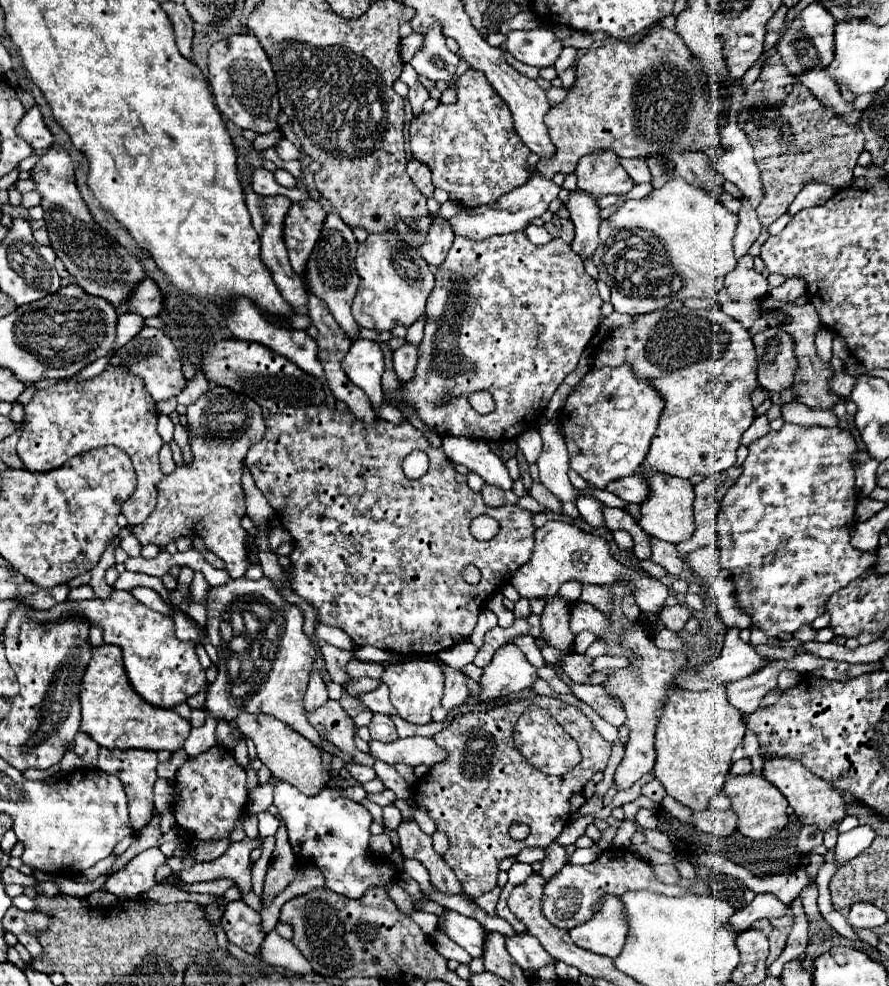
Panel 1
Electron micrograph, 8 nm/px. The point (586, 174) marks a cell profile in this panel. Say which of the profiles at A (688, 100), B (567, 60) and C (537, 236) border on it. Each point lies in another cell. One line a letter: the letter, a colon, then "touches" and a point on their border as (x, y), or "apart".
A: touches (593, 152)
B: apart
C: apart

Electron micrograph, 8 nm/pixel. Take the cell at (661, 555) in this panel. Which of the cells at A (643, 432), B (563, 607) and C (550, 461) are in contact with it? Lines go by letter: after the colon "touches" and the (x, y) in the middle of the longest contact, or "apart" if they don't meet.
A: apart
B: apart
C: apart

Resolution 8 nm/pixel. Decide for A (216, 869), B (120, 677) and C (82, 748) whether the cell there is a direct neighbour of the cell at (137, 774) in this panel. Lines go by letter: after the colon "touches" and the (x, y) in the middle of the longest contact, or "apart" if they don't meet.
A: apart
B: touches (128, 748)
C: touches (97, 757)

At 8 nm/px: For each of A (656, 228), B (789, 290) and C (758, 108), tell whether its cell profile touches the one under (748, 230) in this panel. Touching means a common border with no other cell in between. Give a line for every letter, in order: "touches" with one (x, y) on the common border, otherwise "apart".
A: touches (733, 236)
B: apart
C: touches (757, 218)

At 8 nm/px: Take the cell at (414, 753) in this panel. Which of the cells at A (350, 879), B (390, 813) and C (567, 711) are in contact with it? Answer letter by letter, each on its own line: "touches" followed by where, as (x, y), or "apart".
A: apart
B: apart
C: touches (442, 748)

